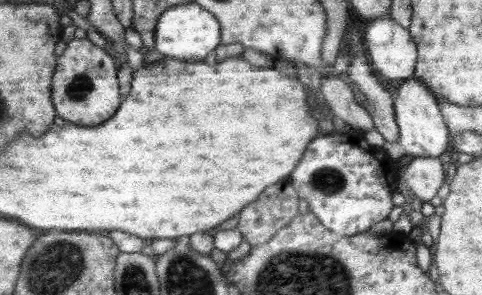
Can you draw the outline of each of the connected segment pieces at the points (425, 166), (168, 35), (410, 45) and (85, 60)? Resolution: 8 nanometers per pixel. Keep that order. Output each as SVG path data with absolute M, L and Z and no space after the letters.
M414 157L398 174L398 179L402 179L404 186L422 203L429 204L445 182L442 162L438 158Z
M189 2L167 8L160 14L156 24L154 50L183 61L204 61L208 54L214 53L221 45L220 23L208 10L199 4Z
M389 16L374 19L364 29L364 44L371 66L396 84L413 78L417 63L417 45L407 28Z
M88 37L68 41L64 52L57 57L56 72L52 77L52 102L56 115L62 117L64 121L82 126L98 125L112 117L122 103L122 97L118 93L118 67L116 58L93 44Z

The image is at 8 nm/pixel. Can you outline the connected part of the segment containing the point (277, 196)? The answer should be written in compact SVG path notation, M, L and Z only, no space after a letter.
M290 176L266 187L262 194L238 213L236 229L252 247L265 244L296 215L299 196Z

